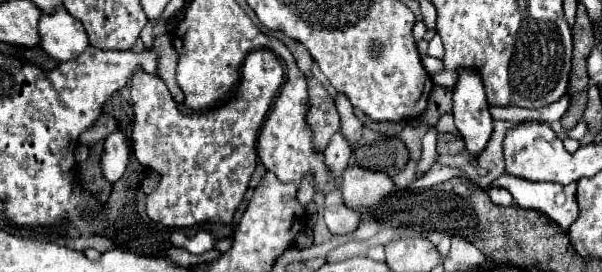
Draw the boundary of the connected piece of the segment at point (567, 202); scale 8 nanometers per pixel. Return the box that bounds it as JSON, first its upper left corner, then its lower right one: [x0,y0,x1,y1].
[501,175,579,229]

